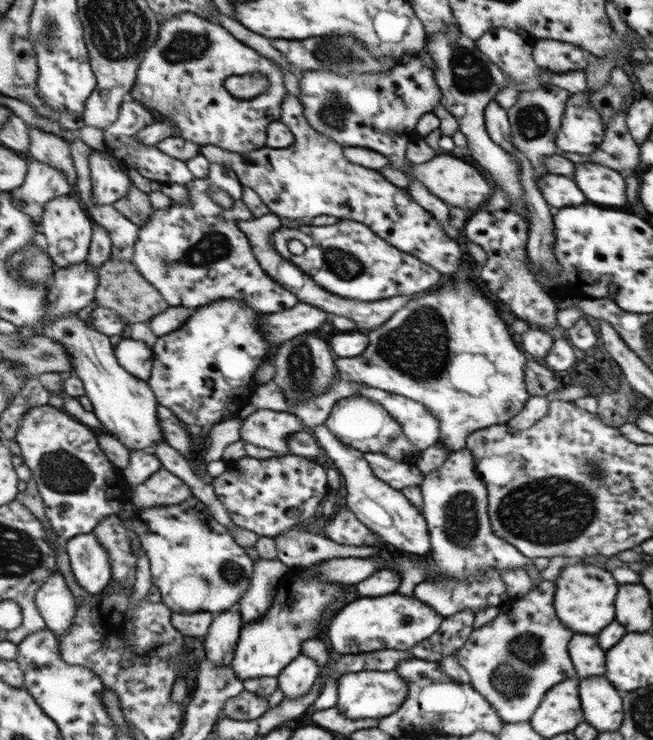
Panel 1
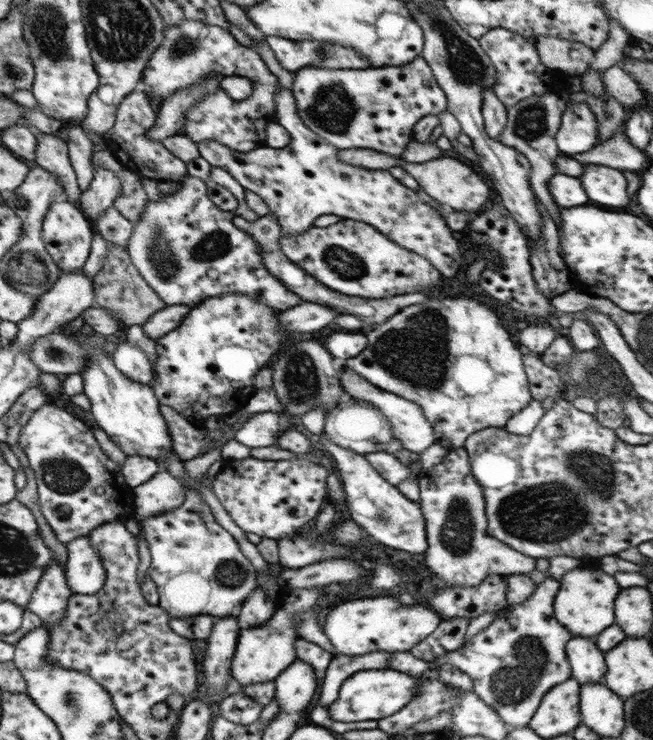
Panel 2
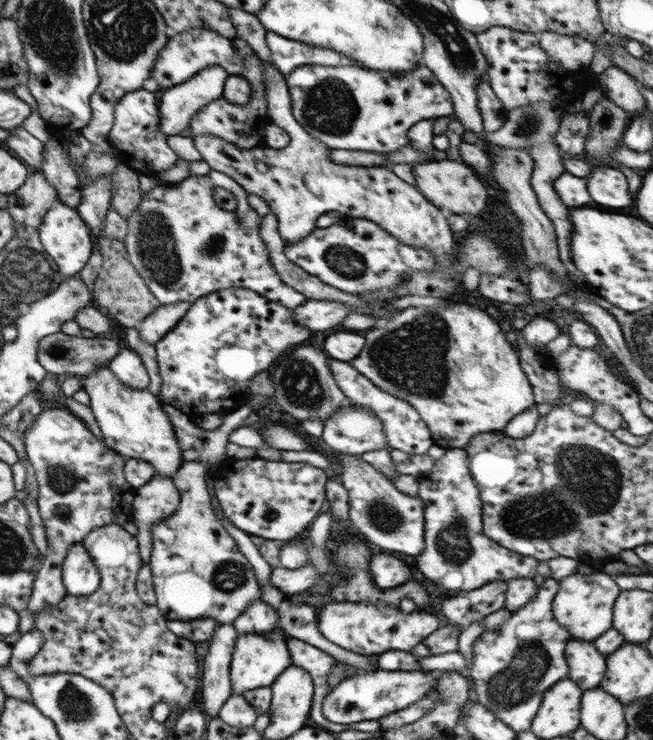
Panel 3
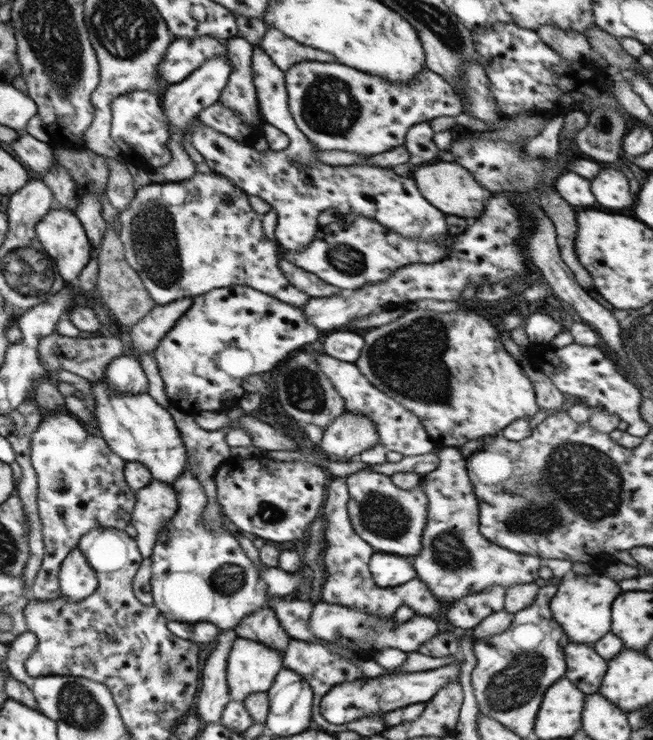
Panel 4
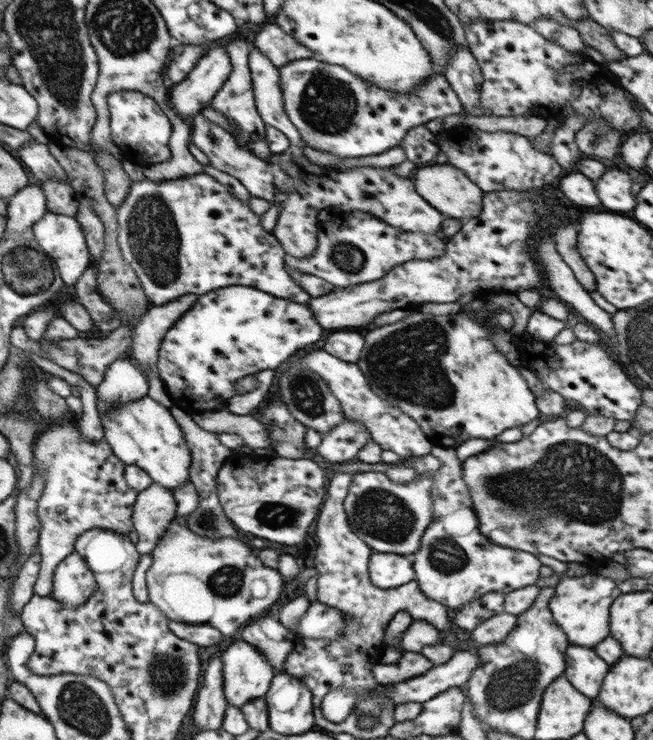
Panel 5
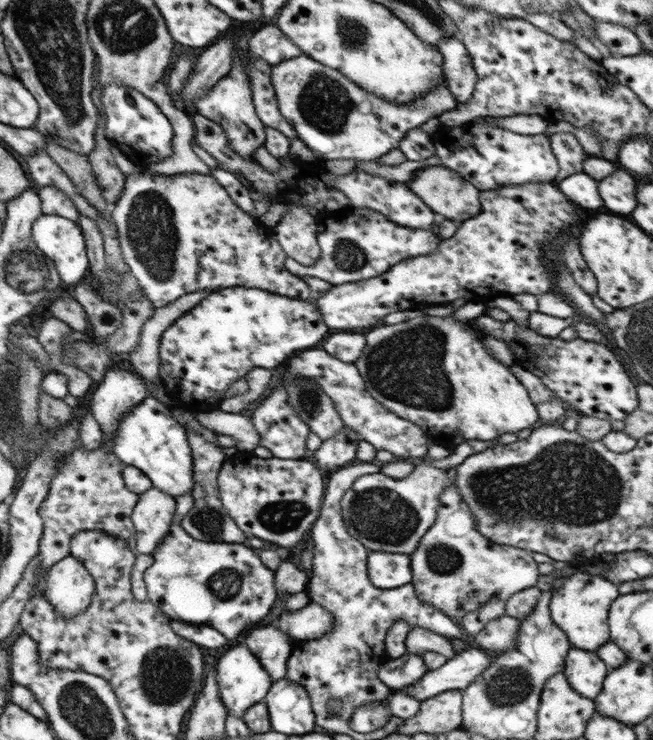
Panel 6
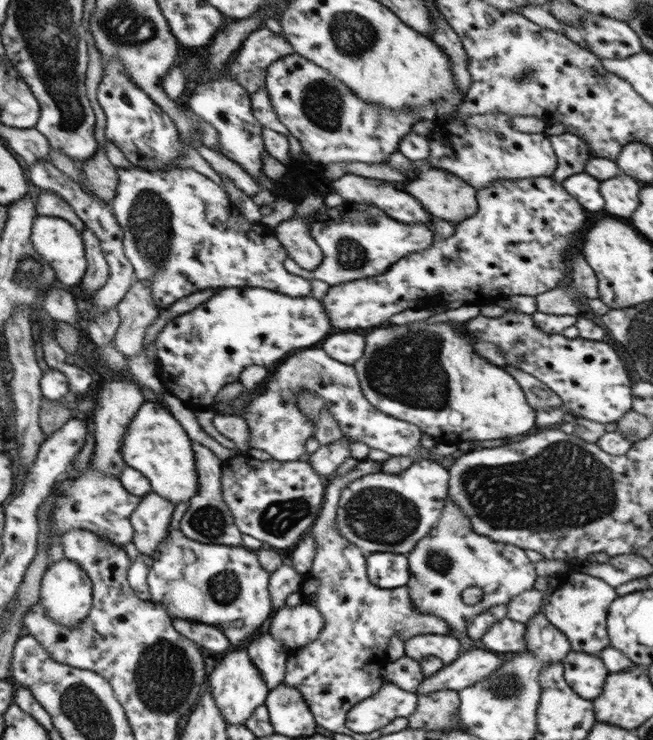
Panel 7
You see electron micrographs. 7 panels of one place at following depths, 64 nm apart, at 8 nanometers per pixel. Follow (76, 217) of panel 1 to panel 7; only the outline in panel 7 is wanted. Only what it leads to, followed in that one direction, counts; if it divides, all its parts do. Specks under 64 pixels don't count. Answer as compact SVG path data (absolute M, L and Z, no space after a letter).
M37 216L30 229L30 242L33 249L54 271L55 280L69 286L77 285L86 270L86 259L80 233L69 222L55 216Z

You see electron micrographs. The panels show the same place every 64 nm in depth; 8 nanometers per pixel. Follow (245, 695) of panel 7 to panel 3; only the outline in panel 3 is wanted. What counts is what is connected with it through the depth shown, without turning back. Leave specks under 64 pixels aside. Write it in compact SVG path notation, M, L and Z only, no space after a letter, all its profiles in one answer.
M277 627L269 635L257 633L245 633L235 639L231 660L229 662L230 689L233 695L242 695L243 691L253 688L269 687L281 672L284 672L291 664L289 651L287 651L287 638L285 631Z

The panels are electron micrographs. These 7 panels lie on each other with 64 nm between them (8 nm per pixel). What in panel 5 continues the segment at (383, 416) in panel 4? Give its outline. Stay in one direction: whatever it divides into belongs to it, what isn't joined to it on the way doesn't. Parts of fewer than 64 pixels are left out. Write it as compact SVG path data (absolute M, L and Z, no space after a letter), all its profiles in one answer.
M315 350L303 356L301 363L312 374L319 376L323 382L327 383L331 394L339 400L339 409L343 413L343 418L363 423L371 435L371 441L378 444L381 450L394 452L402 459L429 454L433 444L428 440L427 435L411 417L399 411L389 401L375 395L355 363L339 360L323 350Z

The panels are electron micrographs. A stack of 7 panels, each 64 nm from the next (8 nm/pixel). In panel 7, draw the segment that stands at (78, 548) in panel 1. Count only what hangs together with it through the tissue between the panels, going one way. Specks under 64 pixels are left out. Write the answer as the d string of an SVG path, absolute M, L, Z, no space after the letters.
M65 558L49 564L41 579L38 604L45 609L47 616L57 623L59 629L75 627L87 616L91 603L91 581L79 565Z

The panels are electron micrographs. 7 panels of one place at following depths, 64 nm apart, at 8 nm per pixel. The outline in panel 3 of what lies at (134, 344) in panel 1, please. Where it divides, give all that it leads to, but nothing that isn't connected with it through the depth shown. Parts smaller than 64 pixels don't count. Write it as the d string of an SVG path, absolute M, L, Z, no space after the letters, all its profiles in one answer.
M122 344L117 354L109 360L107 367L127 387L145 389L148 386L149 377L141 357L127 348L125 344Z

